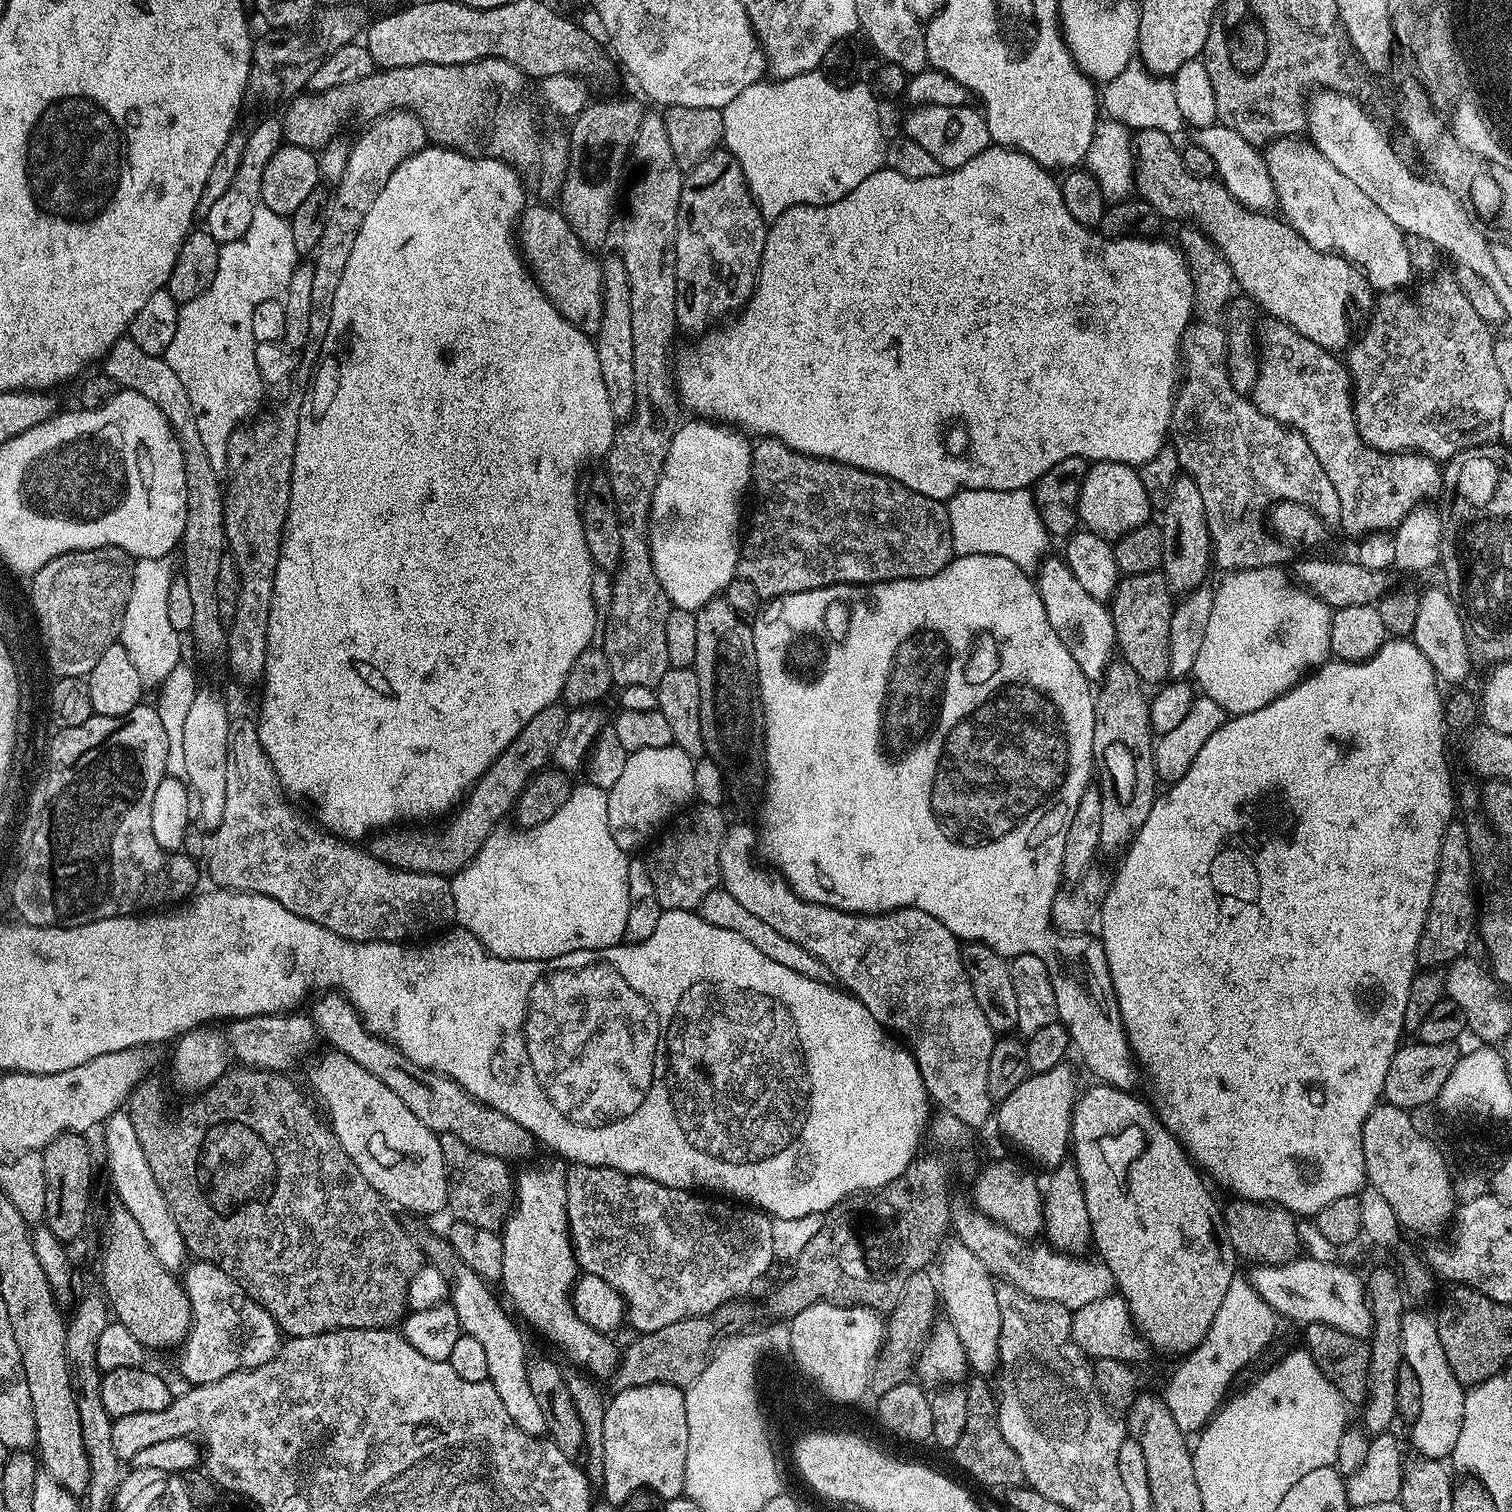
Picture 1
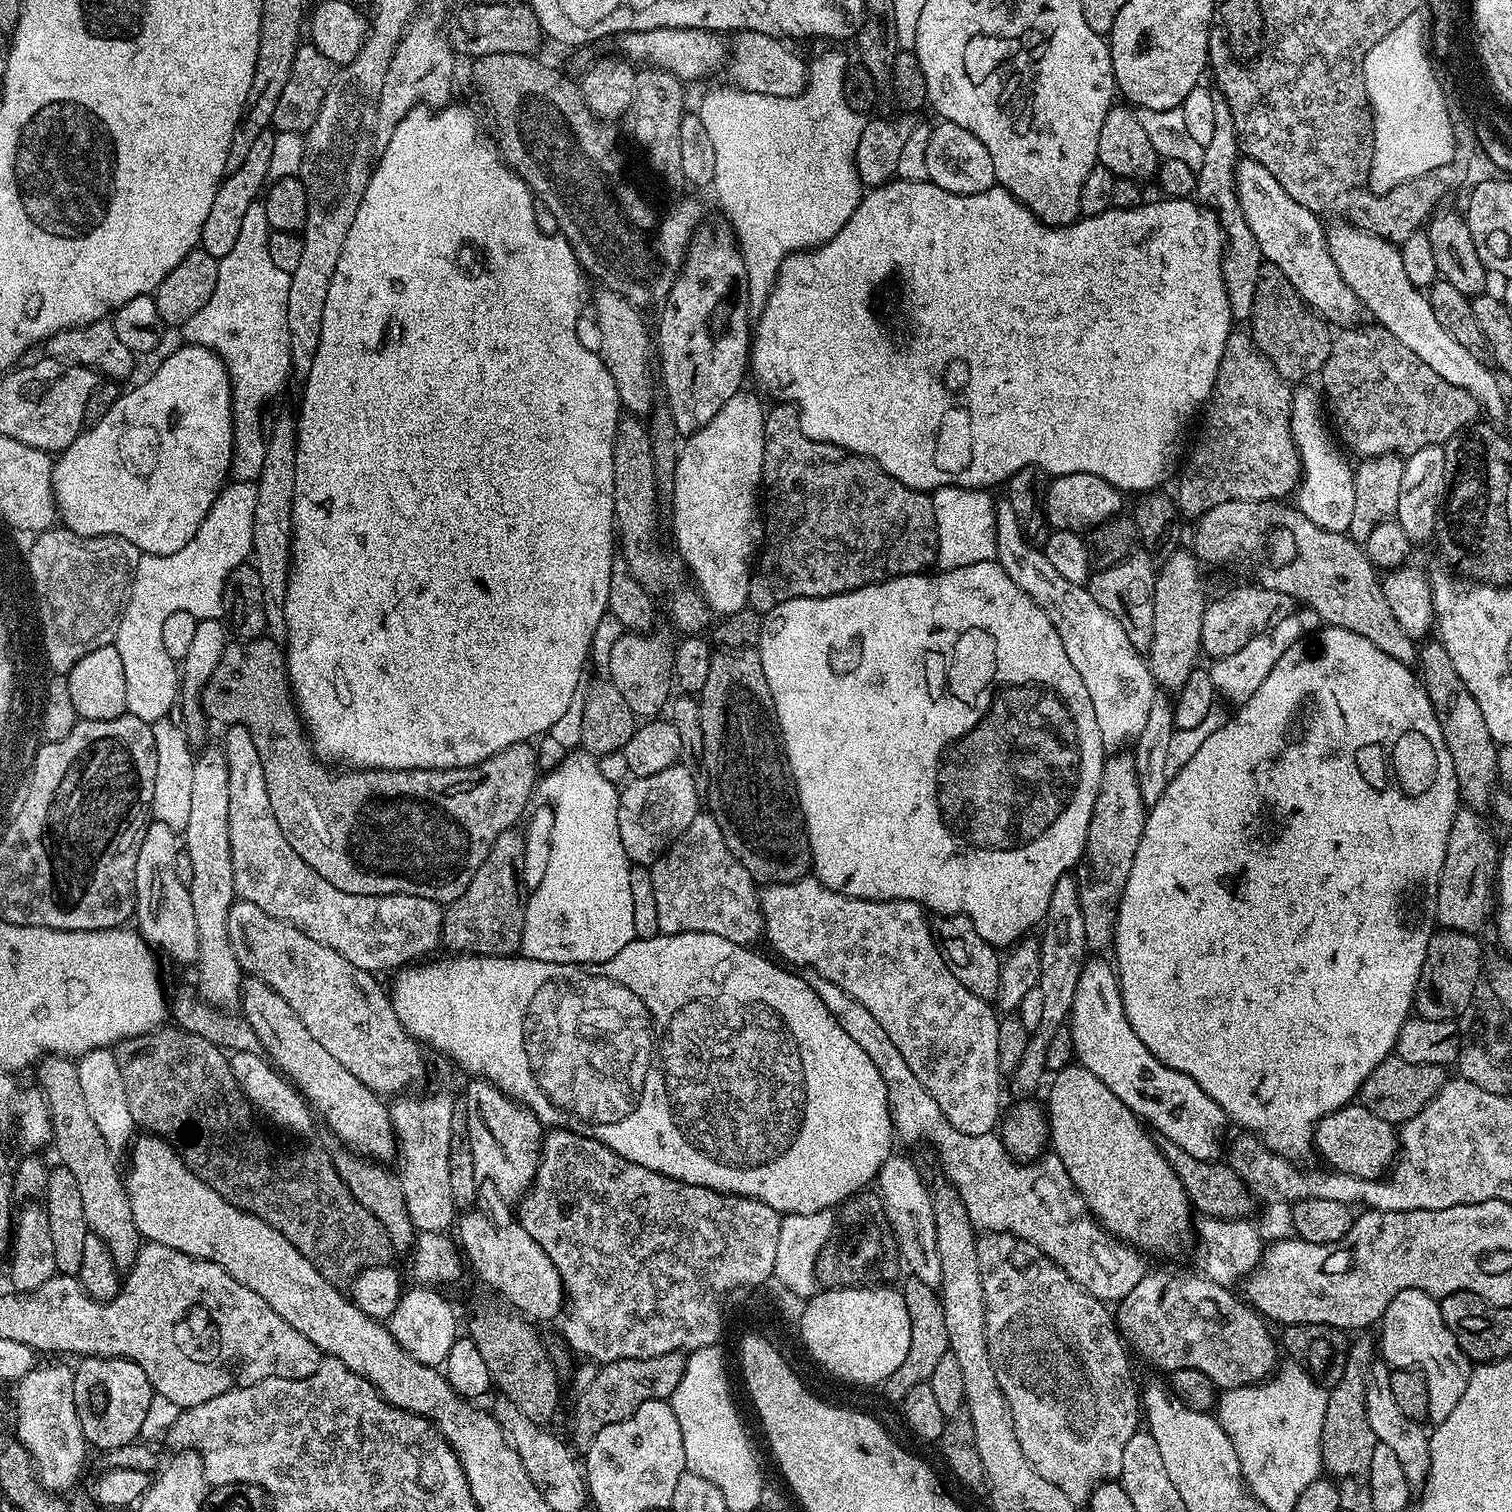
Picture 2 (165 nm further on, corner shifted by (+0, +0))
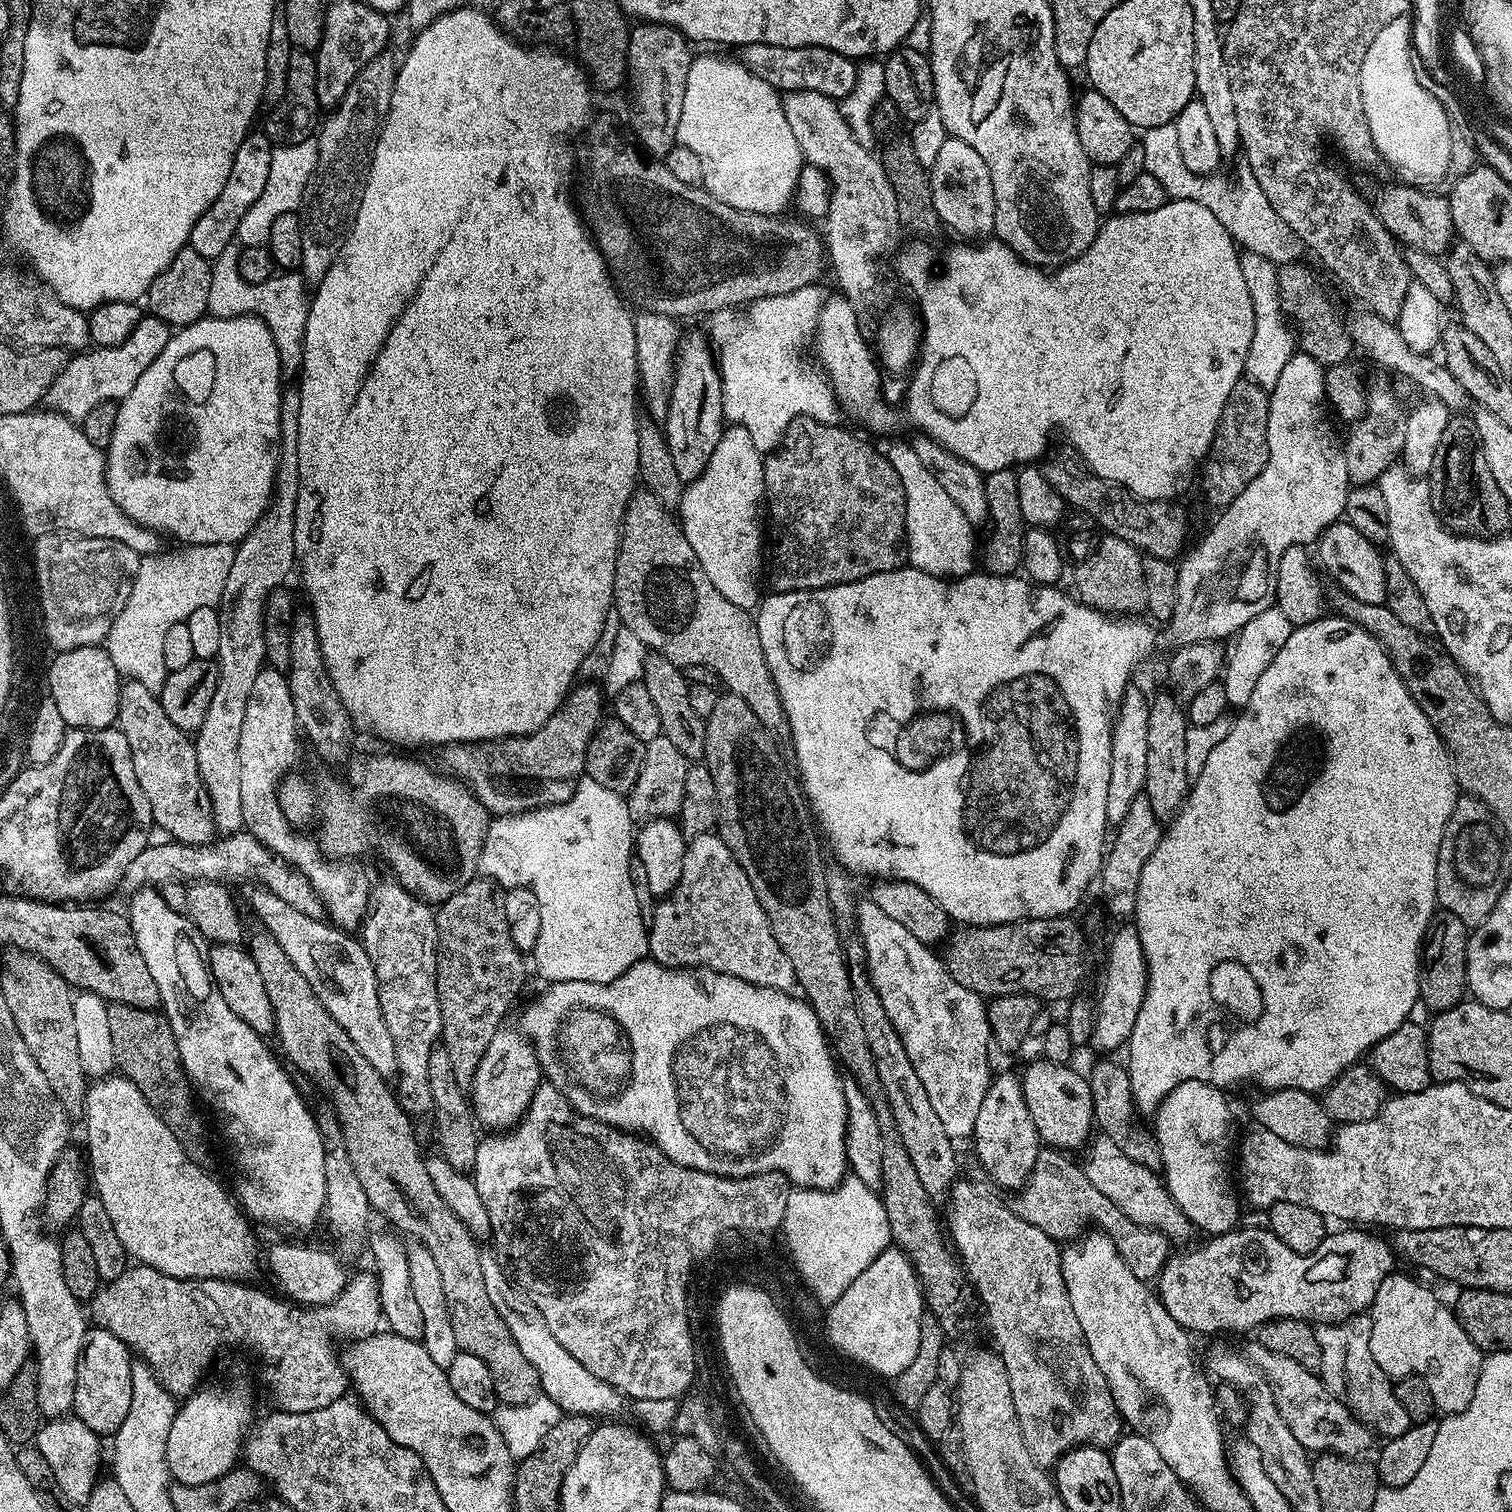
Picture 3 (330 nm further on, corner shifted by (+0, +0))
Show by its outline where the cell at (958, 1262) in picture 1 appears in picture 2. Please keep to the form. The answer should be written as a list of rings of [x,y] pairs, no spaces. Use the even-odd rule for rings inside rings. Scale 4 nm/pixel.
[[[893,1154],[886,1158],[874,1181],[884,1203],[884,1216],[900,1243],[900,1252],[908,1263],[908,1272],[917,1276],[926,1286],[939,1289],[942,1283],[942,1258],[938,1254],[938,1230],[934,1226],[934,1206],[929,1185],[924,1185],[920,1172],[904,1156]]]

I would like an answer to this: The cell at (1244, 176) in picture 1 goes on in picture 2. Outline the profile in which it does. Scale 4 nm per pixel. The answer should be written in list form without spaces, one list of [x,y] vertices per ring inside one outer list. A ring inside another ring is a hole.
[[[1247,158],[1236,165],[1236,193],[1242,214],[1246,214],[1246,222],[1260,247],[1261,257],[1278,266],[1278,270],[1290,278],[1305,304],[1329,325],[1355,325],[1360,312],[1362,316],[1362,305],[1354,290],[1346,286],[1338,266],[1334,266],[1325,227],[1320,226],[1321,217],[1302,206],[1302,202],[1294,202],[1266,166]]]

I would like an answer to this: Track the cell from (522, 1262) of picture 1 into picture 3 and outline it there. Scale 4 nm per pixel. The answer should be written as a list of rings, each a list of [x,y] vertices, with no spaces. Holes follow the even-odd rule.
[[[501,1026],[490,1038],[478,1070],[470,1085],[470,1103],[472,1114],[477,1125],[488,1127],[488,1130],[511,1130],[524,1116],[524,1111],[536,1093],[536,1087],[542,1083],[540,1063],[532,1041],[524,1035],[519,1027]]]

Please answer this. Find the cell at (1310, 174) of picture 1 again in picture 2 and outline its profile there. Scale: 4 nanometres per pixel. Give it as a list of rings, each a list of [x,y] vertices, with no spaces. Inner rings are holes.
[[[1336,222],[1336,224],[1327,229],[1326,235],[1328,238],[1328,249],[1334,258],[1334,266],[1338,266],[1338,270],[1342,274],[1342,278],[1346,282],[1346,286],[1350,286],[1350,290],[1354,290],[1354,294],[1360,299],[1361,305],[1373,316],[1371,318],[1377,325],[1385,328],[1394,334],[1403,346],[1412,350],[1418,358],[1422,358],[1439,378],[1445,379],[1447,383],[1452,386],[1461,387],[1476,399],[1479,407],[1482,409],[1483,415],[1489,421],[1500,422],[1504,419],[1504,406],[1506,397],[1504,392],[1500,389],[1500,384],[1496,381],[1497,373],[1491,367],[1487,368],[1483,363],[1485,362],[1481,357],[1472,356],[1465,346],[1451,337],[1447,333],[1445,327],[1440,326],[1434,313],[1430,308],[1430,302],[1427,295],[1421,289],[1414,286],[1414,282],[1410,282],[1410,278],[1406,275],[1406,269],[1402,266],[1402,258],[1400,257],[1399,247],[1391,244],[1389,240],[1383,240],[1380,236],[1375,236],[1372,232],[1366,232],[1363,228],[1356,227],[1355,224],[1347,222]]]

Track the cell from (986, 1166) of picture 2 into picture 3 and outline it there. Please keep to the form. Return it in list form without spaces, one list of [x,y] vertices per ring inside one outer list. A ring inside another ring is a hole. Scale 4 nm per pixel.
[[[1041,1150],[1037,1154],[1036,1165],[1019,1189],[1016,1197],[1020,1197],[1014,1201],[1016,1212],[1030,1222],[1030,1226],[1038,1226],[1042,1234],[1057,1242],[1075,1241],[1085,1229],[1095,1226],[1114,1242],[1126,1266],[1134,1270],[1134,1278],[1145,1282],[1155,1281],[1170,1255],[1168,1237],[1126,1218],[1126,1214],[1122,1214],[1122,1210],[1118,1210],[1118,1206],[1114,1206],[1106,1194],[1101,1194],[1090,1178],[1086,1178],[1083,1167],[1064,1156],[1067,1155],[1060,1150]]]

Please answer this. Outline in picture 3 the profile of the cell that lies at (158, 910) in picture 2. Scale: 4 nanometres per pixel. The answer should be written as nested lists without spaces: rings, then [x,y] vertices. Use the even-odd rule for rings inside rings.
[[[155,887],[137,888],[131,896],[126,915],[134,942],[138,942],[138,950],[142,950],[142,958],[146,958],[146,967],[154,977],[154,986],[158,986],[160,991],[159,1007],[178,1042],[184,1073],[192,1081],[199,1099],[224,1115],[224,1132],[236,1151],[236,1164],[244,1175],[236,1192],[234,1188],[235,1199],[249,1221],[257,1225],[268,1223],[289,1224],[292,1228],[310,1227],[316,1219],[321,1219],[326,1202],[324,1139],[320,1127],[316,1125],[313,1109],[308,1109],[307,1102],[300,1097],[295,1082],[288,1077],[289,1069],[276,1061],[275,1051],[272,1053],[268,1049],[264,1041],[267,1039],[246,1026],[246,1022],[242,1022],[242,1018],[238,1018],[230,1006],[226,1006],[222,994],[218,994],[218,986],[212,971],[208,969],[205,953],[202,948],[200,952],[196,945],[196,925],[185,913],[176,912],[168,905]]]

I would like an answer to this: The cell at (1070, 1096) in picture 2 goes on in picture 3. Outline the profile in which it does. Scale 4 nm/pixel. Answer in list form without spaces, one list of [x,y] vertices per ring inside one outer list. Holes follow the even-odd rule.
[[[1037,1058],[1025,1066],[1020,1082],[1041,1141],[1052,1150],[1083,1149],[1094,1132],[1094,1102],[1090,1098],[1087,1075],[1083,1071],[1075,1072],[1068,1064]]]

